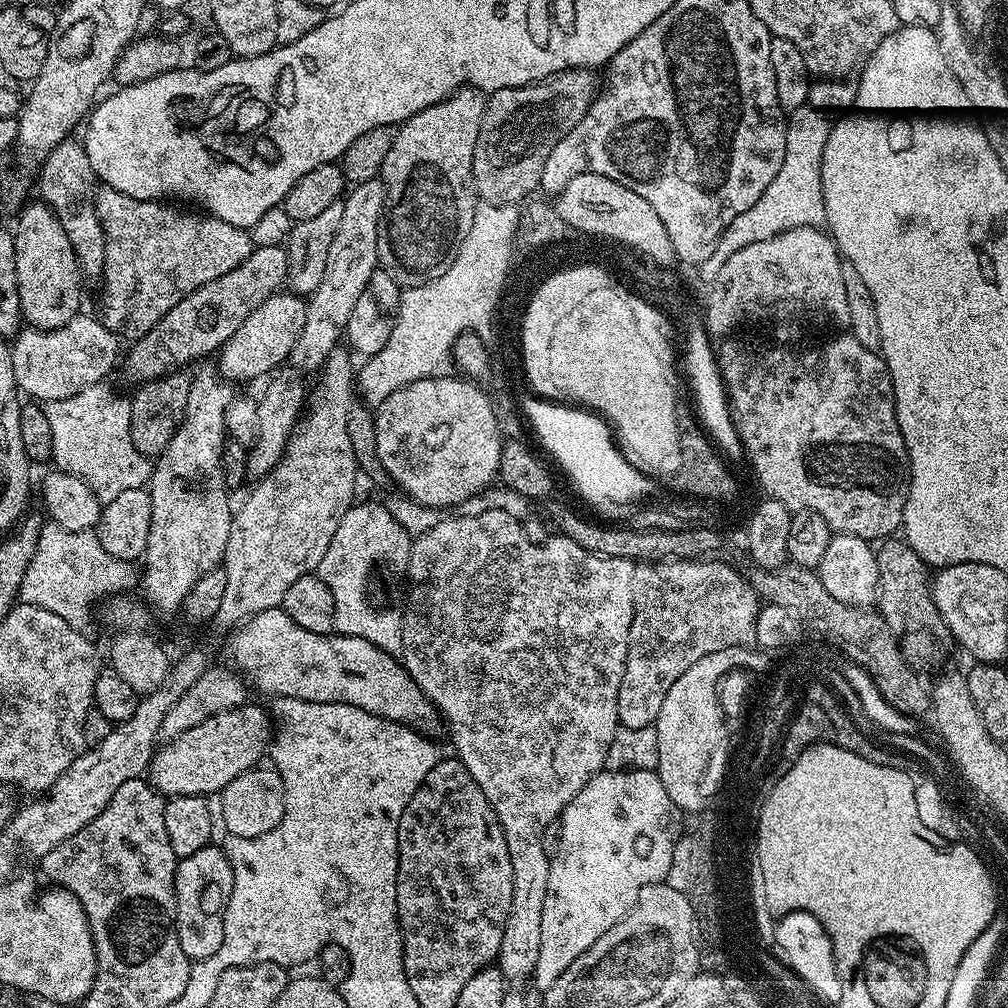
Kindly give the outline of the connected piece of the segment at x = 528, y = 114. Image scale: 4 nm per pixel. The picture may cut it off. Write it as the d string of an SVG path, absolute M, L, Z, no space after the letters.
M568 68L548 76L536 84L517 88L503 88L491 93L484 105L482 126L478 130L478 142L474 146L472 159L472 185L476 187L477 197L485 204L515 204L527 201L540 187L542 166L550 158L550 150L558 146L565 134L590 110L598 95L598 76L590 68Z

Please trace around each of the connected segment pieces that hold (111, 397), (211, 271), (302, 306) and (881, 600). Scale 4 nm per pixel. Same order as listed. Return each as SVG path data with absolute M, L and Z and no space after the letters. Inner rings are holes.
M108 382L92 384L70 398L43 401L42 407L54 437L51 463L59 471L74 474L74 478L86 482L86 486L94 490L96 499L101 505L114 502L114 498L118 498L118 494L123 494L125 490L145 487L151 481L153 461L142 455L130 438L132 401L127 395L119 396L118 393L112 392Z
M107 186L97 191L95 201L106 242L102 277L104 293L100 296L98 316L111 332L128 342L142 338L166 313L174 310L182 298L206 286L206 282L214 282L214 278L222 278L222 274L230 274L230 270L246 262L254 247L252 237L245 229L230 226L230 222L222 222L216 216L195 211L179 212L168 202L130 198Z
M284 290L266 298L266 302L262 302L262 306L258 306L258 310L254 310L254 314L250 314L250 318L246 318L238 330L234 330L234 334L220 349L220 375L229 382L237 382L236 380L256 380L259 376L267 377L275 373L275 368L291 357L294 342L298 342L298 334L302 334L302 326L306 326L307 313L307 303L291 291Z
M888 538L875 549L878 562L878 611L900 641L904 659L920 664L940 664L954 641L942 614L932 601L930 568L903 539ZM917 660L917 661L916 661ZM920 663L920 664L919 664Z

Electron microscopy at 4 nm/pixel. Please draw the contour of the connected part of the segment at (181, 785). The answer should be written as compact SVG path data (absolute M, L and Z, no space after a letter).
M253 702L239 708L206 718L198 726L190 726L181 736L167 741L153 755L150 765L150 783L161 796L207 796L223 792L238 774L249 772L265 759L274 735L274 724L269 713Z

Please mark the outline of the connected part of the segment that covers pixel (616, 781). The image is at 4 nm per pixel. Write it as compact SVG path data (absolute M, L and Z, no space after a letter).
M647 767L627 772L601 770L588 781L558 817L560 841L548 865L546 898L542 902L542 950L534 981L540 990L547 990L606 930L610 930L634 906L642 886L659 884L667 877L672 857L672 814L674 807L666 786Z

